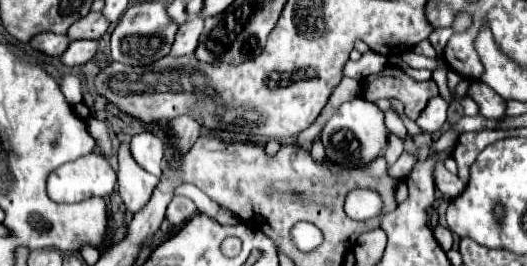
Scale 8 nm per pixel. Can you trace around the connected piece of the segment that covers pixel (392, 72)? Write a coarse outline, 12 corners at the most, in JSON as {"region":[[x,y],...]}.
{"region":[[399,67],[363,79],[363,99],[397,99],[415,121],[431,97],[433,79],[415,81]]}

